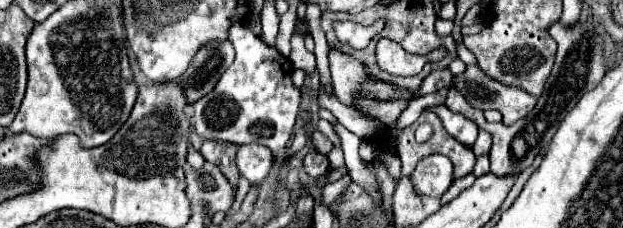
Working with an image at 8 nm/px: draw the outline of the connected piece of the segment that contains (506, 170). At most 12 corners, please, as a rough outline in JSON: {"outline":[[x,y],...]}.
{"outline":[[592,16],[550,26],[558,56],[536,106],[494,138],[492,174],[520,174],[604,76]]}

